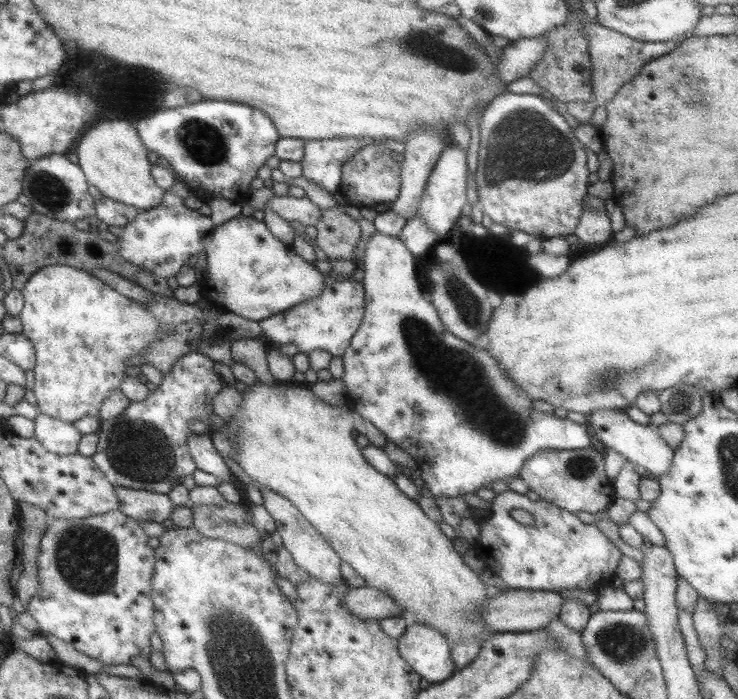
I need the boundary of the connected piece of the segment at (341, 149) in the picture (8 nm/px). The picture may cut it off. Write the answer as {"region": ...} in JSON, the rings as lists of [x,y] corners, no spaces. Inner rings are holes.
{"region":[[[355,137],[305,141],[300,161],[302,176],[333,194],[339,187],[343,164],[352,158],[351,154],[371,142],[374,141]]]}

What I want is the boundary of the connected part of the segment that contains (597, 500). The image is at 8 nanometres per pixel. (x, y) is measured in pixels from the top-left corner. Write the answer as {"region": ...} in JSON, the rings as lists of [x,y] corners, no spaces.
{"region":[[[591,447],[584,449],[545,449],[532,454],[519,467],[519,478],[539,499],[555,504],[559,509],[569,513],[577,511],[596,514],[606,511],[614,500],[612,482],[607,478],[603,457]]]}

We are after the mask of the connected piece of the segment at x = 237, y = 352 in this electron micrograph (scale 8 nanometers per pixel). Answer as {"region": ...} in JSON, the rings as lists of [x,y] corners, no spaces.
{"region":[[[239,338],[231,342],[230,352],[232,360],[247,366],[261,384],[272,385],[275,382],[268,370],[267,348],[263,342],[256,338]]]}

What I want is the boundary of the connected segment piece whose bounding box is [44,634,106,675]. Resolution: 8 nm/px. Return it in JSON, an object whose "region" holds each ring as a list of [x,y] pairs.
{"region":[[[44,635],[47,644],[54,650],[56,658],[62,665],[73,667],[83,674],[95,674],[100,672],[106,665],[98,660],[93,660],[85,656],[82,652],[77,652],[71,644],[54,637],[53,635]]]}

